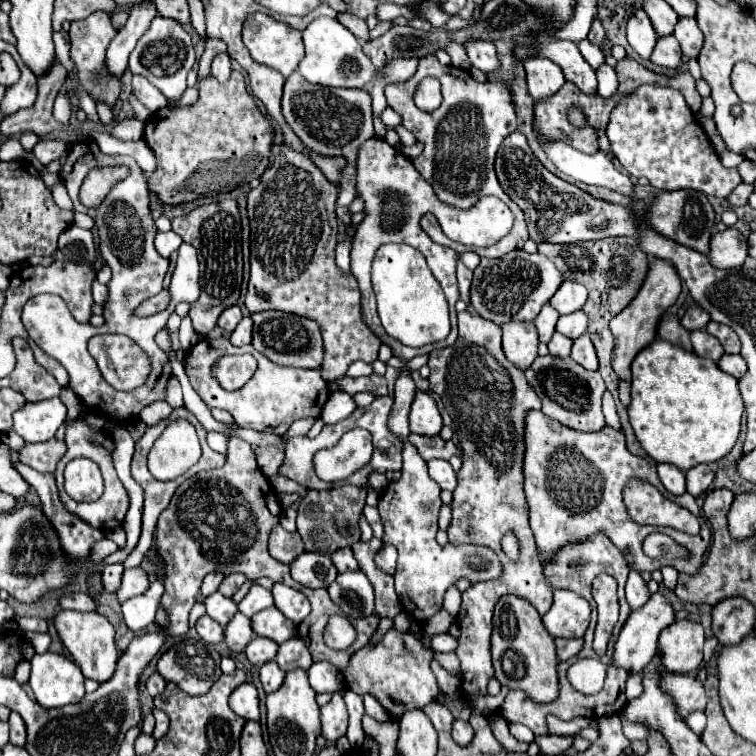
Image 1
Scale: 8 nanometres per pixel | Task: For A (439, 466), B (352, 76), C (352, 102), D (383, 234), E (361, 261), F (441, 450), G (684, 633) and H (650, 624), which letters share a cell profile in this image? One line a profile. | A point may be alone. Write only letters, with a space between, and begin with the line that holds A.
A
B
C
D E
F
G
H

